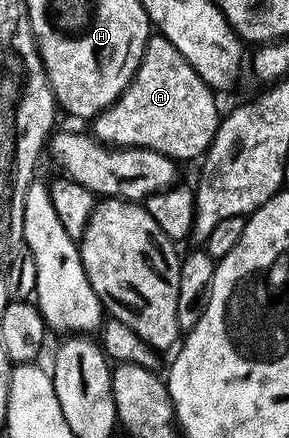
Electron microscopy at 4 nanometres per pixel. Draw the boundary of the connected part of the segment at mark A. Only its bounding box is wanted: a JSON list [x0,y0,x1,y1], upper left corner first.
[92,33,220,159]

